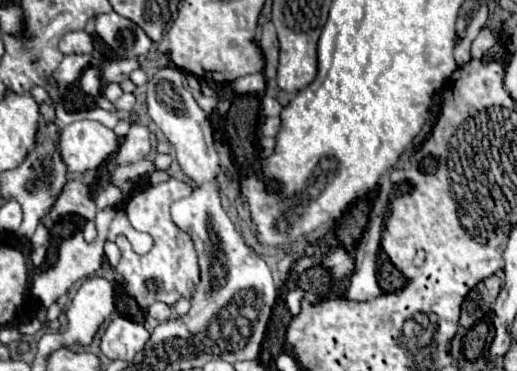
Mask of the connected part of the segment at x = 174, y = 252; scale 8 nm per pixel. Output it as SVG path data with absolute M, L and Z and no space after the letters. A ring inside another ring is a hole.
M170 179L166 183L152 185L140 193L136 193L126 203L126 215L128 215L130 225L136 231L148 233L154 239L154 245L146 255L134 253L128 239L124 239L124 237L116 239L116 245L122 251L122 259L116 265L116 271L124 277L124 285L126 285L128 295L134 297L142 309L146 309L148 305L152 305L156 301L164 301L168 305L174 305L180 297L190 299L198 281L200 281L200 269L198 269L198 257L196 257L194 243L170 219L170 205L190 193L192 193L190 185L176 181L176 179Z

